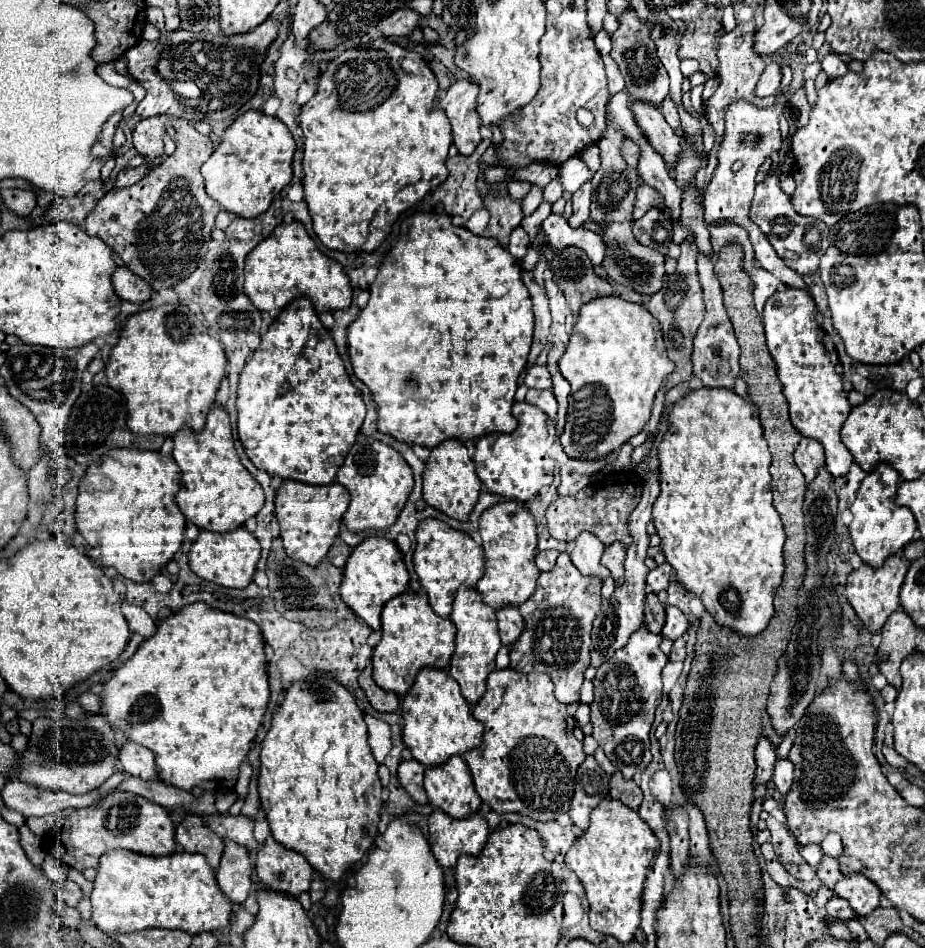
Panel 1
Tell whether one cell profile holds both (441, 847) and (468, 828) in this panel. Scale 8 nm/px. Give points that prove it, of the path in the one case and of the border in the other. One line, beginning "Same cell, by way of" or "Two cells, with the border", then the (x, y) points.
Same cell, by way of (455, 837)

